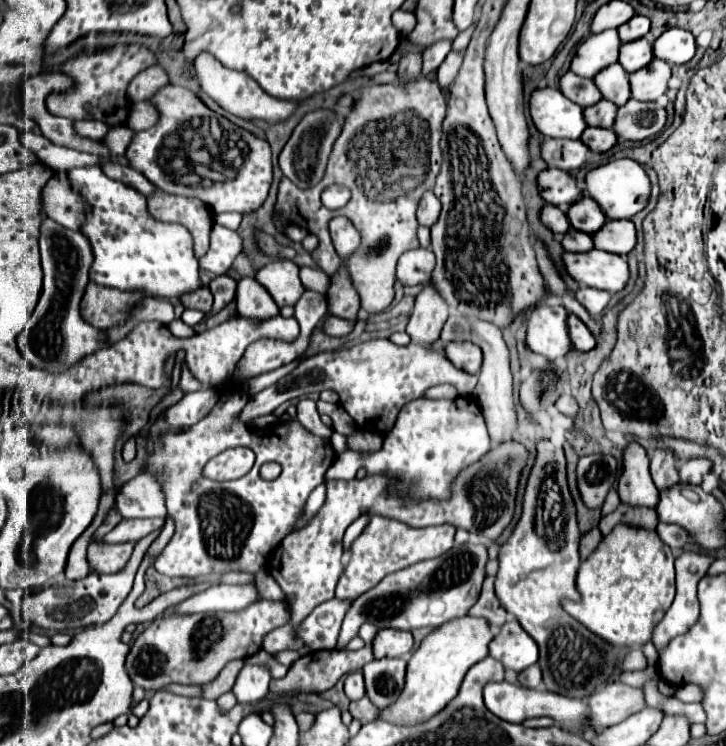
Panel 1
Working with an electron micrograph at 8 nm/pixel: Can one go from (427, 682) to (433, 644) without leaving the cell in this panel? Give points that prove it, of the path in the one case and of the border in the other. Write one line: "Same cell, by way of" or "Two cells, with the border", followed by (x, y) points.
Same cell, by way of (443, 653)

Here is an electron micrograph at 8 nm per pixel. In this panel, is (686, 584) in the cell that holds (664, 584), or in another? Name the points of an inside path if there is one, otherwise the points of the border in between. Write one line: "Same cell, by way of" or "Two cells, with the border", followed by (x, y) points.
Two cells, with the border (652, 641), (655, 627), (663, 620), (667, 609), (673, 604), (676, 595), (676, 571), (674, 568), (676, 555)

